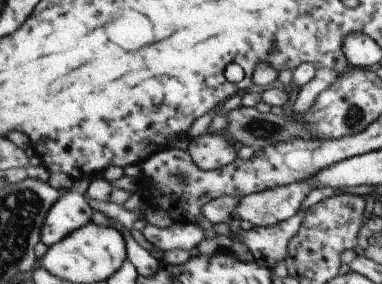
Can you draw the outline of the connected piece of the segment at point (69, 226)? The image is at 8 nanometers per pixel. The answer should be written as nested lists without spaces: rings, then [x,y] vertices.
[[[78,180],[72,185],[72,191],[60,196],[44,222],[41,241],[49,248],[66,239],[76,229],[83,228],[92,221],[94,208],[86,199],[90,180]]]

